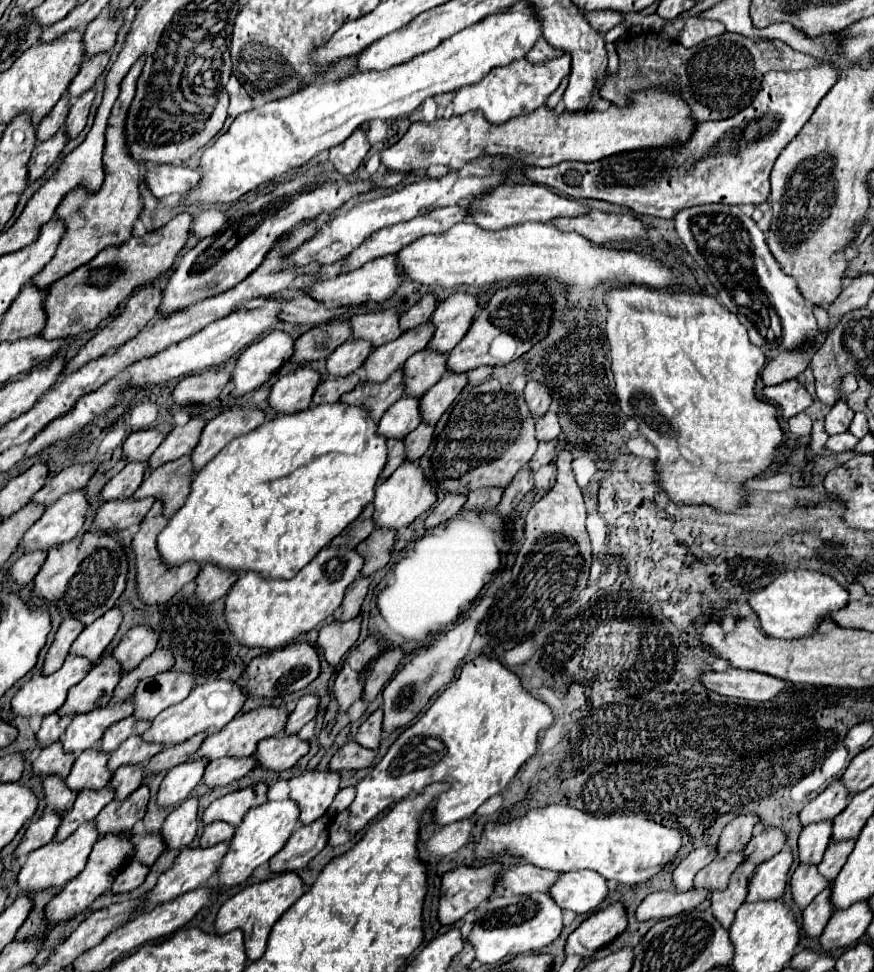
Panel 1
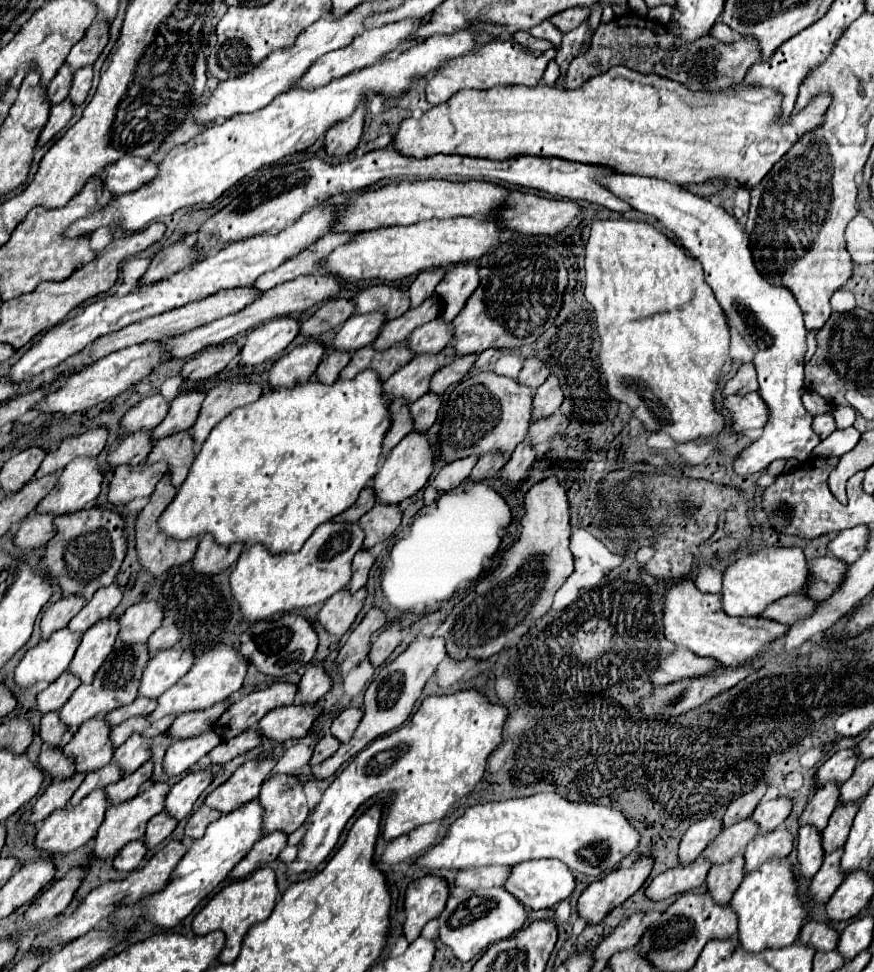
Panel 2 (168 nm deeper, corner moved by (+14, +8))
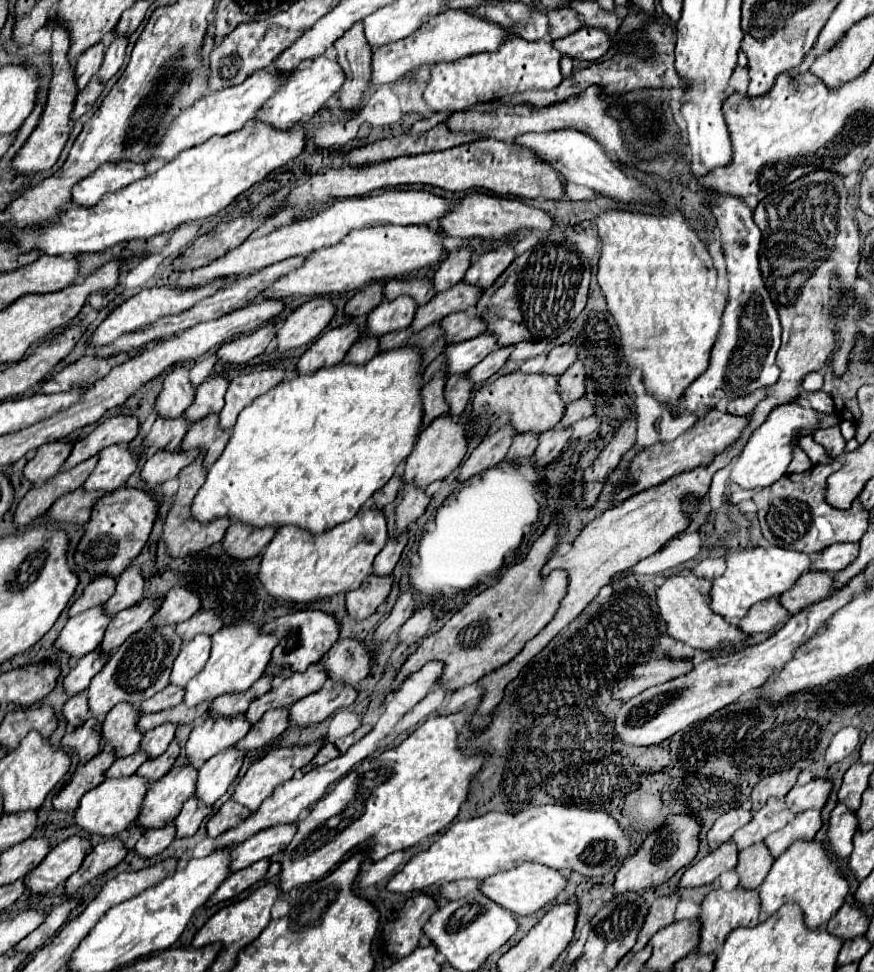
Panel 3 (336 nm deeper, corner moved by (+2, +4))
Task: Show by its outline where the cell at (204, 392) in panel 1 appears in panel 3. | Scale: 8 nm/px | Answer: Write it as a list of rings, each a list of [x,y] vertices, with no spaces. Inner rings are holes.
[[[268,323],[248,335],[240,335],[234,341],[224,343],[218,349],[218,359],[226,363],[246,363],[260,355],[276,337],[276,323]]]

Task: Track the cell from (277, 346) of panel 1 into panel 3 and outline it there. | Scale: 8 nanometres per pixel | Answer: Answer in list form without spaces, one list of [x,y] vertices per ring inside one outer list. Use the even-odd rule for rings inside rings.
[[[314,297],[302,303],[288,315],[286,323],[278,331],[278,351],[288,351],[312,343],[332,321],[334,313],[336,307],[332,305],[330,297]]]

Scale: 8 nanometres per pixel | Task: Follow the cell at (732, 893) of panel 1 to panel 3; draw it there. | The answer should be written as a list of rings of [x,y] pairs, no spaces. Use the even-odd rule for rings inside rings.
[[[766,843],[752,845],[748,849],[740,851],[740,861],[736,865],[736,871],[740,873],[740,885],[746,889],[756,889],[768,875],[768,871],[774,865],[774,857],[770,855]]]

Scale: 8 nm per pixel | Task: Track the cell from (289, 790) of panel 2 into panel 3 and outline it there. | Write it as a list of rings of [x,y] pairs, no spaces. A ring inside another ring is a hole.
[[[288,823],[288,825],[270,827],[246,839],[242,845],[234,847],[234,851],[230,853],[230,873],[280,853],[282,847],[286,847],[286,843],[290,843],[290,839],[294,837],[294,831],[296,831],[296,825]]]

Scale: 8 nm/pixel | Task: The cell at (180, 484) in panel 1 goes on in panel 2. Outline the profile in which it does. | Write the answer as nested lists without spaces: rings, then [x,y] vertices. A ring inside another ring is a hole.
[[[182,431],[178,435],[170,435],[170,439],[160,439],[154,443],[150,455],[146,457],[146,465],[164,461],[170,469],[170,481],[172,487],[180,487],[180,483],[186,479],[188,469],[194,461],[194,447],[188,431]]]

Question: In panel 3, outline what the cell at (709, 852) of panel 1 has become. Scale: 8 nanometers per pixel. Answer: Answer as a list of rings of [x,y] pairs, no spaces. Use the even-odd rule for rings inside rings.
[[[736,807],[730,809],[728,813],[724,813],[720,819],[716,819],[714,827],[708,831],[708,843],[710,847],[718,847],[726,841],[732,839],[732,835],[744,827],[746,823],[750,823],[754,817],[754,813],[748,807]]]

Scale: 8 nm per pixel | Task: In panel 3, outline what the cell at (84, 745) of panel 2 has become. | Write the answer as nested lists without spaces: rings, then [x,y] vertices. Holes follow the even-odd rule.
[[[118,703],[110,715],[106,715],[102,725],[102,735],[108,745],[114,747],[116,757],[126,757],[140,747],[142,733],[138,731],[140,709],[132,703]]]

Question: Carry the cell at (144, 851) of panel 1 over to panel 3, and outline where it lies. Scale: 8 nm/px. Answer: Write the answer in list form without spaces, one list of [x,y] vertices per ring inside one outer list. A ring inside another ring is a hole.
[[[192,797],[184,803],[180,815],[174,819],[176,823],[176,837],[190,837],[198,831],[198,827],[202,825],[202,821],[212,813],[212,805],[206,805],[202,803],[198,797]]]

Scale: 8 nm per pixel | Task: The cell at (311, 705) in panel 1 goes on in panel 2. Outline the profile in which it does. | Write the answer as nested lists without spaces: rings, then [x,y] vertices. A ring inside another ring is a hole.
[[[310,667],[298,683],[298,701],[302,705],[316,703],[330,689],[330,677],[322,667]]]

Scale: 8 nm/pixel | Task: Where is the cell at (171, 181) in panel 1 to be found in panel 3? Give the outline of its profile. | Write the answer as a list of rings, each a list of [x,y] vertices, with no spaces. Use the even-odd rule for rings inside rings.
[[[116,161],[100,165],[92,175],[82,179],[72,187],[72,201],[76,205],[94,205],[102,195],[110,191],[118,191],[138,179],[146,177],[144,165],[130,163],[130,161]]]

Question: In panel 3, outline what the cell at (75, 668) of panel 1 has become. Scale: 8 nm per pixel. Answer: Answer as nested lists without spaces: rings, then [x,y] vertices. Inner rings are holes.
[[[102,605],[90,607],[68,619],[56,645],[76,661],[100,645],[110,619],[112,615],[106,615]]]

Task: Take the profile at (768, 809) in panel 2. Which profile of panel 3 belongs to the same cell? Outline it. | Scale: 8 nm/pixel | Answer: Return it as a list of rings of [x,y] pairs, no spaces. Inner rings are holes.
[[[812,779],[806,785],[796,785],[788,795],[786,803],[794,813],[814,809],[814,807],[824,807],[826,799],[832,791],[832,781],[830,779]]]

